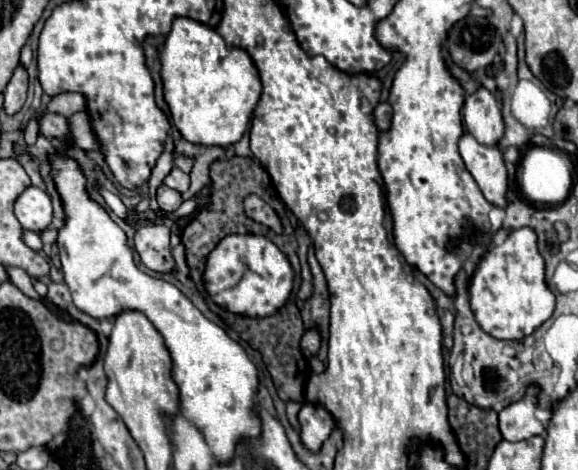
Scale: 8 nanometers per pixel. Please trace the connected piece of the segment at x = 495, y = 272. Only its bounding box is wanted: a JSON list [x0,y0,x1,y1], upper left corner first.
[466,228,556,340]

